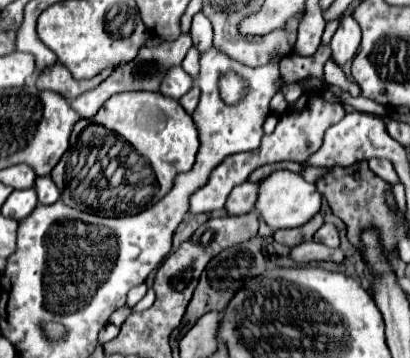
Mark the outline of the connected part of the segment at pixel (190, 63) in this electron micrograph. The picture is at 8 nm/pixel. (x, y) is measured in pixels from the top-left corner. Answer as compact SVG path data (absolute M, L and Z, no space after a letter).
M189 49L187 55L185 55L185 59L183 59L183 63L181 63L181 67L183 67L193 79L197 79L197 75L199 75L199 53L197 53L195 49Z

